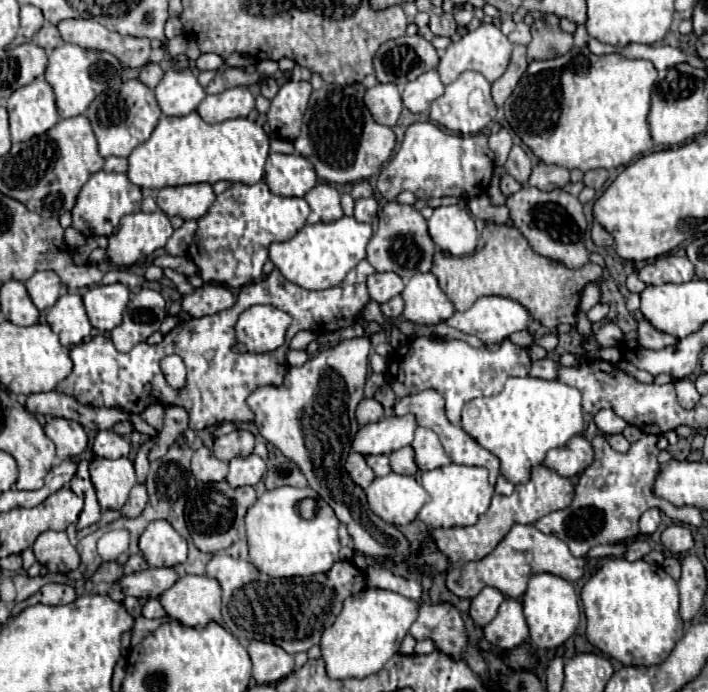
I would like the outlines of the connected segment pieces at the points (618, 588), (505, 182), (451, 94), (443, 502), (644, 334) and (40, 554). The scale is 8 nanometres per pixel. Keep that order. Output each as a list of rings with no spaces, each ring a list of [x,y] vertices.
[[[609,559],[581,589],[581,601],[587,617],[587,641],[601,653],[623,665],[659,665],[673,651],[675,641],[683,637],[683,619],[679,615],[677,583],[661,565]]]
[[[505,175],[505,177],[501,179],[501,191],[503,191],[505,197],[509,197],[511,193],[517,193],[521,187],[523,187],[523,185],[521,185],[519,181],[515,181],[511,175]]]
[[[477,71],[461,73],[453,83],[445,87],[445,93],[439,99],[435,99],[429,109],[429,115],[435,123],[459,133],[479,133],[485,125],[493,121],[495,113],[497,107],[491,99],[491,83]]]
[[[449,463],[447,467],[421,473],[421,485],[429,493],[431,501],[423,505],[423,509],[419,511],[419,519],[429,529],[475,525],[479,515],[483,515],[489,509],[489,503],[493,497],[493,487],[489,485],[487,477],[489,473],[485,467],[467,467],[457,463]]]
[[[647,319],[639,321],[637,341],[639,341],[639,345],[645,347],[645,349],[663,349],[663,347],[667,347],[667,345],[671,345],[671,343],[677,343],[675,337],[663,333],[663,331],[659,331],[659,329],[655,329]]]
[[[43,531],[37,541],[33,543],[33,553],[37,561],[45,567],[49,567],[51,573],[65,573],[67,565],[61,559],[63,547],[69,545],[67,533],[61,531]]]

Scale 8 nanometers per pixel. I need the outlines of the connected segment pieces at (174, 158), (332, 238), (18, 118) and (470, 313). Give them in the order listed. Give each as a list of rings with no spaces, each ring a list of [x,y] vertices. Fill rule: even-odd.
[[[197,111],[187,117],[161,115],[151,137],[137,145],[129,155],[127,177],[141,189],[163,189],[189,183],[245,183],[255,185],[263,179],[263,165],[269,155],[269,137],[249,119],[229,119],[223,123],[205,123]]]
[[[341,217],[335,223],[305,225],[295,237],[281,243],[271,243],[269,259],[275,263],[275,267],[287,281],[303,289],[319,291],[335,287],[335,283],[341,283],[345,275],[361,259],[365,259],[365,247],[371,239],[371,233],[373,229],[369,223],[359,223],[353,217]]]
[[[39,77],[33,83],[19,87],[7,99],[7,113],[13,143],[41,135],[59,121],[55,95],[45,77]]]
[[[481,297],[481,299],[475,301],[475,305],[471,309],[467,309],[465,313],[453,313],[445,323],[449,327],[453,327],[453,329],[459,329],[461,333],[477,335],[485,343],[497,343],[497,341],[507,339],[515,331],[529,329],[531,321],[533,319],[527,313],[527,309],[523,305],[519,305],[517,301],[513,301],[513,299],[505,299],[505,297]]]

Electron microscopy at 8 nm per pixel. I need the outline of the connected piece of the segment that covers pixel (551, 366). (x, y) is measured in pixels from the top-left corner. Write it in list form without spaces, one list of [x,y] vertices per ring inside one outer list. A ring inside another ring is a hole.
[[[541,359],[541,361],[533,361],[529,375],[541,379],[557,379],[557,371],[559,371],[559,361]]]

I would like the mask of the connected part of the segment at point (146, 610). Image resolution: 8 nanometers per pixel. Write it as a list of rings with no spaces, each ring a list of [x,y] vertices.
[[[149,599],[149,601],[143,605],[143,617],[155,619],[155,617],[163,617],[163,615],[165,615],[165,609],[163,609],[163,605],[159,603],[159,599]]]

